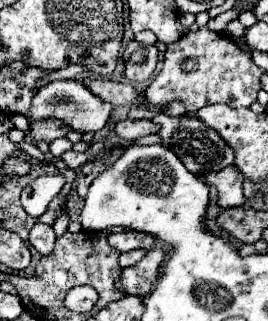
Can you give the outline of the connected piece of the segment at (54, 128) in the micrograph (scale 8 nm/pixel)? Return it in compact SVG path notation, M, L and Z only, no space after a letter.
M28 120L30 132L26 132L24 142L38 144L38 142L52 142L56 138L66 136L72 129L66 124L60 124L60 120Z

